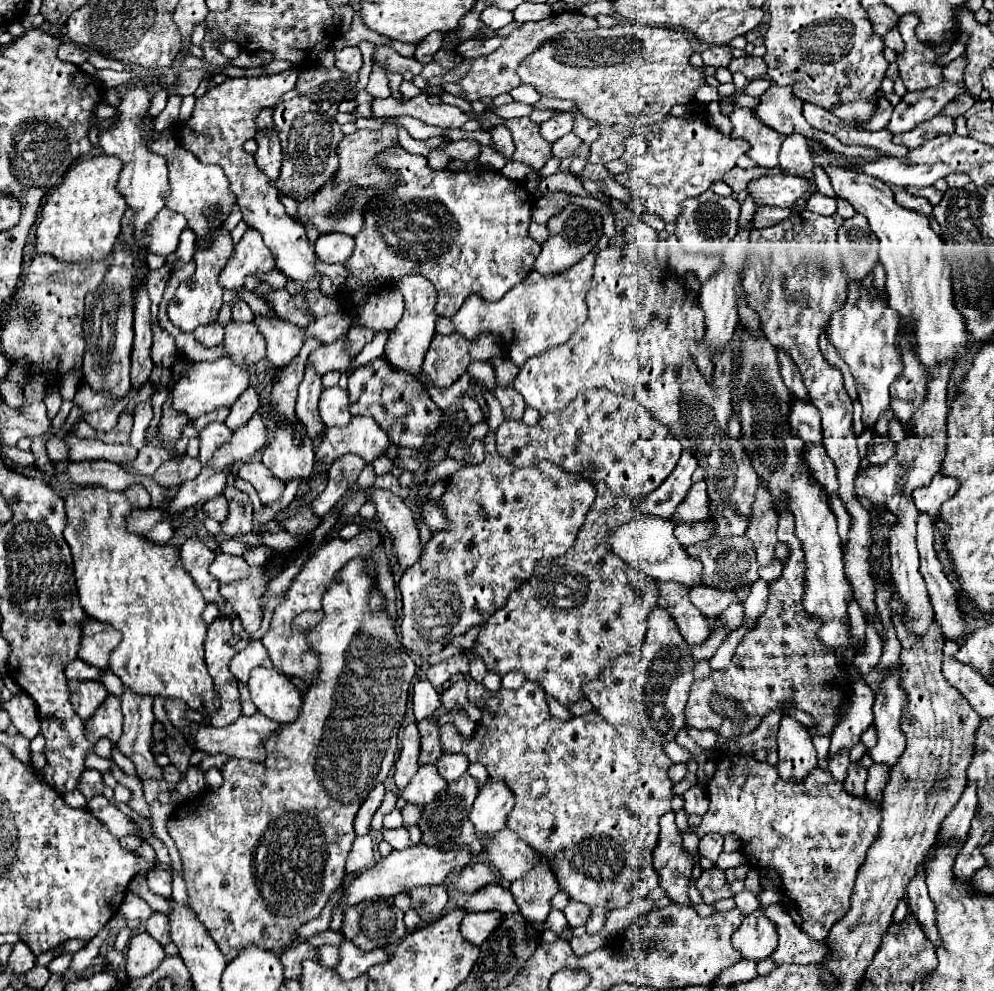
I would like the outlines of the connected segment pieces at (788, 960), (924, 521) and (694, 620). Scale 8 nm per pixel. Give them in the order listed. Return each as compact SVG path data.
M770 904L762 908L764 914L774 922L778 928L778 948L772 954L772 960L778 964L814 964L826 958L828 948L824 942L812 942L788 916L786 910L782 910L780 904Z
M920 514L918 516L918 550L920 550L920 572L924 574L924 580L926 580L926 586L928 586L928 596L930 596L930 602L932 602L932 608L934 608L934 618L936 618L936 624L942 628L942 634L944 638L950 638L950 640L956 640L956 638L962 638L964 636L964 630L966 630L966 622L964 622L964 616L962 612L958 610L958 602L956 602L956 590L952 588L952 584L948 582L948 578L944 576L942 572L942 564L936 556L936 550L934 550L934 528L932 528L932 520L926 516L926 514Z
M658 582L658 592L658 606L674 618L682 638L692 646L702 644L710 636L710 628L706 624L706 616L690 602L690 588L678 582Z

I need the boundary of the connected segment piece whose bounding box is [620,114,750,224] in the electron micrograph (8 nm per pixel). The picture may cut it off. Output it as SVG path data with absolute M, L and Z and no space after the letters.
M702 114L684 118L666 116L664 122L638 128L624 142L622 162L628 164L630 196L646 208L650 214L658 214L664 222L676 222L680 214L680 202L706 192L714 182L734 168L738 156L748 152L746 140L732 140L722 136L708 124Z

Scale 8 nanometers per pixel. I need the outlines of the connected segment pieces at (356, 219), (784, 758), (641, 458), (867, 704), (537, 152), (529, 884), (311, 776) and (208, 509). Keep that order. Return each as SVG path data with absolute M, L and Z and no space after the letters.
M396 120L388 122L380 132L368 132L368 130L356 130L350 136L344 136L344 140L338 146L338 158L340 158L340 168L334 174L332 184L324 186L320 192L314 196L306 196L298 200L298 214L302 220L310 220L320 234L328 232L342 232L348 236L356 236L362 230L364 222L364 206L380 194L382 190L388 190L394 186L394 174L384 172L382 168L376 166L376 154L384 152L386 148L394 146L398 140L398 130L396 130Z
M782 716L778 730L778 772L782 780L802 782L818 766L816 748L808 734L808 728L790 716Z
M584 390L564 412L554 412L544 416L536 426L526 426L518 420L504 420L500 430L496 430L496 450L514 466L534 466L542 460L554 462L568 472L578 472L594 482L604 482L614 494L636 500L642 494L656 490L676 468L682 454L682 446L670 428L652 418L652 414L642 408L636 400L612 394L608 390Z
M864 682L852 684L852 696L850 706L846 708L846 718L838 722L838 726L832 732L832 744L830 750L842 750L852 748L860 742L860 734L872 726L872 704L874 704L874 692Z
M514 118L504 122L506 128L510 128L514 138L514 156L512 160L528 164L536 172L550 160L552 144L546 142L540 136L540 126L534 124L530 118Z
M542 858L542 870L534 866L530 874L524 874L522 878L514 880L510 890L520 906L520 914L530 922L542 924L552 910L550 898L560 890L560 886L554 878L552 866L546 862L546 858Z
M360 558L350 560L336 574L334 584L330 584L330 590L326 590L326 594L322 598L324 618L306 638L310 642L310 650L314 650L314 654L318 654L320 666L318 666L318 682L310 684L302 694L300 716L292 724L284 724L282 730L274 730L274 734L270 734L270 738L266 738L264 762L248 762L248 760L234 760L234 758L226 760L220 768L222 778L224 778L222 788L206 790L200 796L196 796L194 800L180 804L180 808L168 820L168 832L170 832L172 840L176 842L180 858L182 858L182 876L186 880L190 906L196 912L198 920L206 926L208 934L214 938L214 942L220 948L220 952L224 954L226 962L230 962L242 948L246 948L250 944L260 946L264 950L284 950L286 946L292 946L296 942L296 938L298 938L296 930L302 924L320 916L330 894L344 880L344 864L346 864L346 858L350 854L350 848L352 848L352 842L356 836L354 834L354 816L356 816L358 808L362 806L366 794L370 794L370 790L374 786L378 786L386 780L386 776L394 764L396 748L398 748L398 728L400 728L404 712L406 712L408 688L410 688L410 682L416 674L416 666L398 640L398 634L394 630L394 618L386 610L372 610L370 608L368 600L370 600L370 594L374 592L374 588L376 588L374 576L366 572L366 564Z
M220 496L220 498L214 498L214 500L206 502L204 504L204 514L208 518L212 518L212 520L216 520L216 522L222 524L226 520L226 514L228 514L228 502L226 502L226 498Z

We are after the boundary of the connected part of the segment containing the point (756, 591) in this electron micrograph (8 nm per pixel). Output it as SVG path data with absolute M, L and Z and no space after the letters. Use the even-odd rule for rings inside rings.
M761 578L752 585L750 594L744 602L744 618L748 624L754 624L766 611L769 583Z

